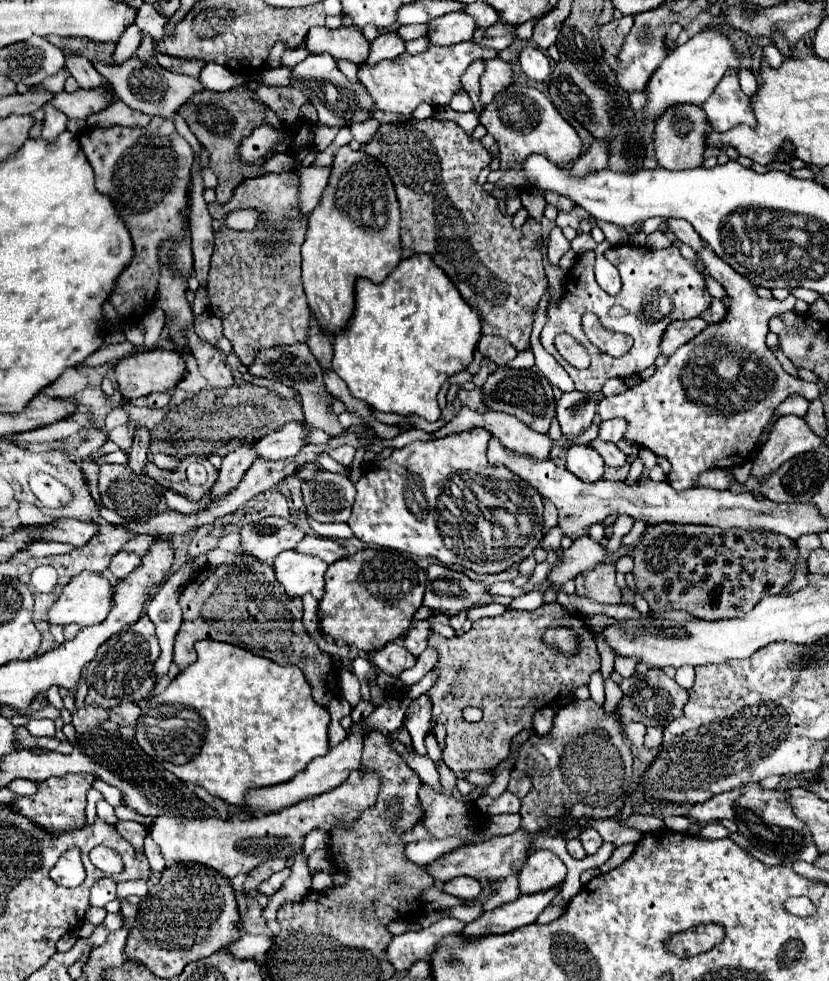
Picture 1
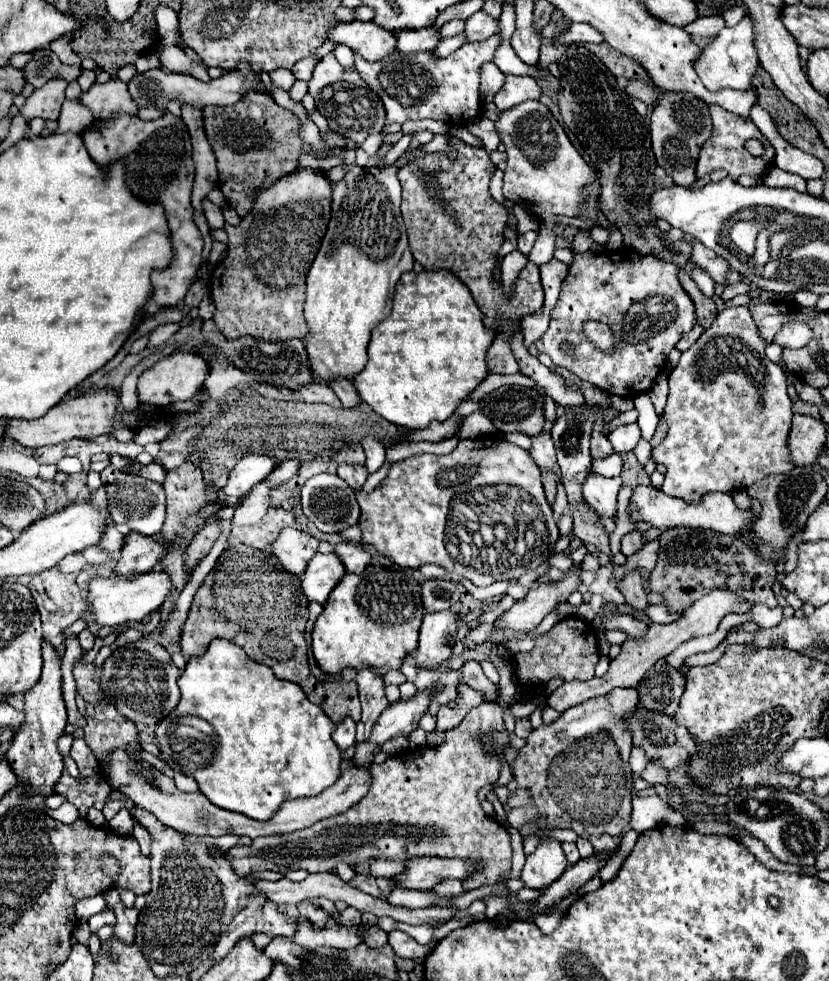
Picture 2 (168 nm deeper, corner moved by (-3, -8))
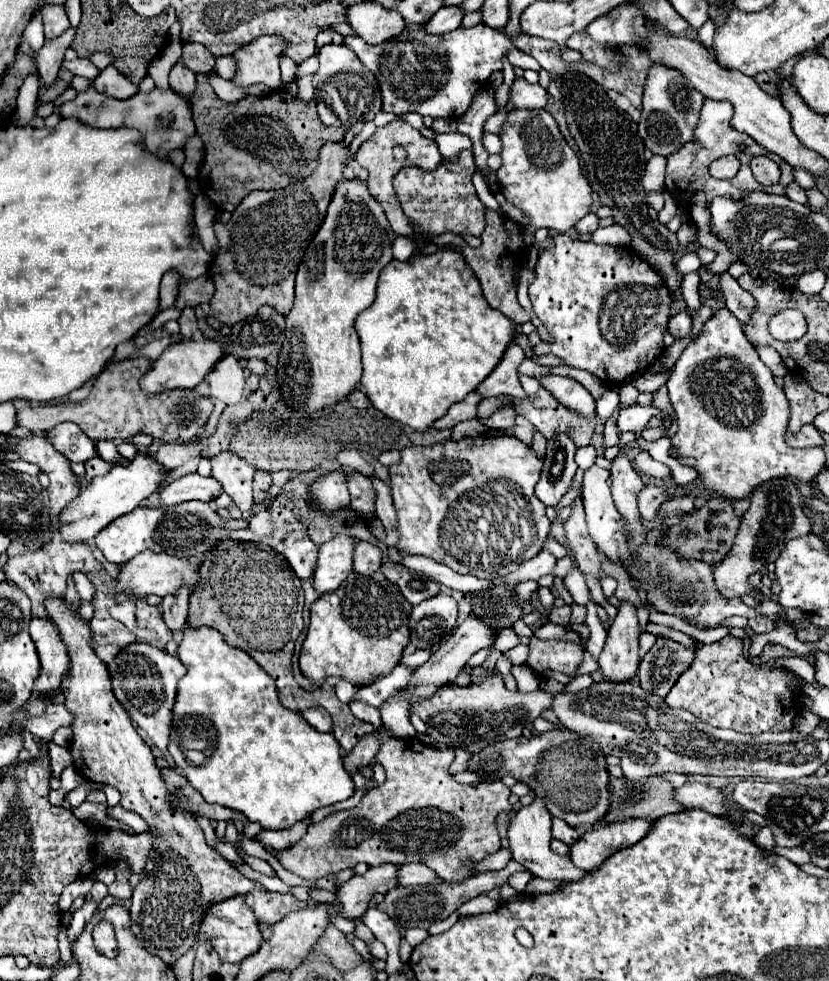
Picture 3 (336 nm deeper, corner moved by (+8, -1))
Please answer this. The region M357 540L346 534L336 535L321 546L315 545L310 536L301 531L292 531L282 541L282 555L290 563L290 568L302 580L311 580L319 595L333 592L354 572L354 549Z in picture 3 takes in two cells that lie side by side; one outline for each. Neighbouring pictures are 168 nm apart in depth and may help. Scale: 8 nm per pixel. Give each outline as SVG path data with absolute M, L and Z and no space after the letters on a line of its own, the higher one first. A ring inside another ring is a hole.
M292 531L282 541L282 555L290 563L290 568L302 580L313 580L318 565L318 546L310 536L301 531Z
M346 534L336 535L330 541L318 546L318 565L314 570L312 586L319 595L333 592L347 579L350 572L354 572L354 549L357 540Z

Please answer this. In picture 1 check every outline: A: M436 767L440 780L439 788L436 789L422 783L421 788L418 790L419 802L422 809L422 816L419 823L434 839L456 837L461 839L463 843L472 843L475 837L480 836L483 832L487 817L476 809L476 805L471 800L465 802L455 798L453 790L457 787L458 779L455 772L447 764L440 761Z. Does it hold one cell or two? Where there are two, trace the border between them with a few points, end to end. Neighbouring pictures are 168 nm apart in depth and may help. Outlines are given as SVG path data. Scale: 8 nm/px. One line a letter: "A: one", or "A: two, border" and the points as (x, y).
A: one

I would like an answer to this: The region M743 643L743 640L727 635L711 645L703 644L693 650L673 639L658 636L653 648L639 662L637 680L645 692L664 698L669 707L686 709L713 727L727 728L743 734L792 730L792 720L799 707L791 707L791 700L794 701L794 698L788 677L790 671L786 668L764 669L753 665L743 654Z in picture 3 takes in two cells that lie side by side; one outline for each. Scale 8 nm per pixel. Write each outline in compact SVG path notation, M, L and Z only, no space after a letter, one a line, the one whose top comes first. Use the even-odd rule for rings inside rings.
M727 635L711 645L703 644L697 648L693 664L664 697L665 704L686 709L705 724L743 734L792 730L792 720L799 707L791 707L794 698L788 677L790 671L753 665L743 654L743 643L743 640Z
M658 636L653 648L639 662L637 680L645 692L664 698L679 676L693 664L695 656L695 650Z

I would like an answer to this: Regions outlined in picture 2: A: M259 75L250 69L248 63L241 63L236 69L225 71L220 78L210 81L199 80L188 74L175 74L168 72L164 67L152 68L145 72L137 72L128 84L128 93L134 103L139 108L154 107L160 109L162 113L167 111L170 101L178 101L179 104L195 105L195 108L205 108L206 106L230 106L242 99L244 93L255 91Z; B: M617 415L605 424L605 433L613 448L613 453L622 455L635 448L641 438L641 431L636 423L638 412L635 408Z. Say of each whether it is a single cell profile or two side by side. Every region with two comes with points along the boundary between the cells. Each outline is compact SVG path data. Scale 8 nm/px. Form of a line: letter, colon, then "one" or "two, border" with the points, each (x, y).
A: one
B: two, border (635, 423), (620, 424), (606, 434)

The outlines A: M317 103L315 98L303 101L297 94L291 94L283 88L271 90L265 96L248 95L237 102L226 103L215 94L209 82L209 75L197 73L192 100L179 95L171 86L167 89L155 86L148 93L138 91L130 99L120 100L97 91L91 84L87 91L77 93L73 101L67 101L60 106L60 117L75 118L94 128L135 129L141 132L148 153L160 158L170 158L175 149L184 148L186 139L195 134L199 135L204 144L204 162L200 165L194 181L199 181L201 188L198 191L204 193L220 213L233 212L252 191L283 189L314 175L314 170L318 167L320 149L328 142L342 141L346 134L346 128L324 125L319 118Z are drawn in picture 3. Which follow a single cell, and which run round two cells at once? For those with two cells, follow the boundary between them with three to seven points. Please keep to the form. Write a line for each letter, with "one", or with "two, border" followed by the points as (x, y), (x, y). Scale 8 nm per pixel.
A: two, border (190, 100), (191, 116), (196, 133)

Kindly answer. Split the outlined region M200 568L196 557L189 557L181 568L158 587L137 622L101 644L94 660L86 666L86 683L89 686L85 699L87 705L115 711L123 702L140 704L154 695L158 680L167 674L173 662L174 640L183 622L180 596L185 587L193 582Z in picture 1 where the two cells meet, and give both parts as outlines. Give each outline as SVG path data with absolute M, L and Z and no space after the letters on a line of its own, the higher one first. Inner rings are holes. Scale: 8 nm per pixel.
M189 557L187 561L173 575L169 576L160 587L158 587L155 595L152 595L151 602L144 609L144 614L149 617L150 623L153 623L156 628L156 636L160 647L160 656L154 665L154 671L157 679L162 679L164 674L167 674L169 666L173 662L174 657L174 640L179 632L181 623L183 622L182 608L180 606L180 596L184 592L185 587L195 579L196 571L201 566L196 557Z
M142 613L134 624L111 636L98 648L94 660L86 666L87 686L89 691L85 703L89 706L100 706L107 711L115 711L123 702L140 704L154 695L158 683L154 665L160 656L160 647L156 636L156 628L149 617Z

